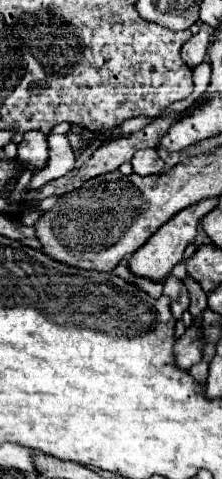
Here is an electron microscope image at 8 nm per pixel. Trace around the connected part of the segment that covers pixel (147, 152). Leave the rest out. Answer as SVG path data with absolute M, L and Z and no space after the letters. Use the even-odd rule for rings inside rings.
M141 149L133 155L131 165L137 175L155 175L155 173L163 171L165 161L157 155L155 149Z

